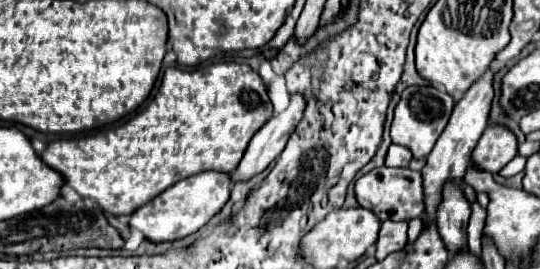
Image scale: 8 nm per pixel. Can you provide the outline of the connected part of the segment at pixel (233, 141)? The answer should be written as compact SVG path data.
M219 62L191 71L167 68L155 98L135 112L131 120L125 120L123 124L119 122L115 128L107 126L97 132L55 140L41 154L41 160L61 172L67 184L83 198L93 198L101 208L115 216L123 216L135 212L139 206L147 204L165 188L187 176L203 170L233 172L239 166L249 140L265 124L265 120L271 118L271 114L273 106L265 82L247 64Z

